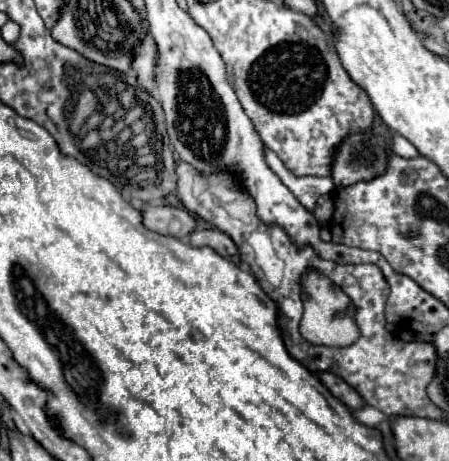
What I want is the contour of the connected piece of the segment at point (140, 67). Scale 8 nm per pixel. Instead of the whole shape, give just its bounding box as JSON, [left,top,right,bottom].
[132,36,157,90]

